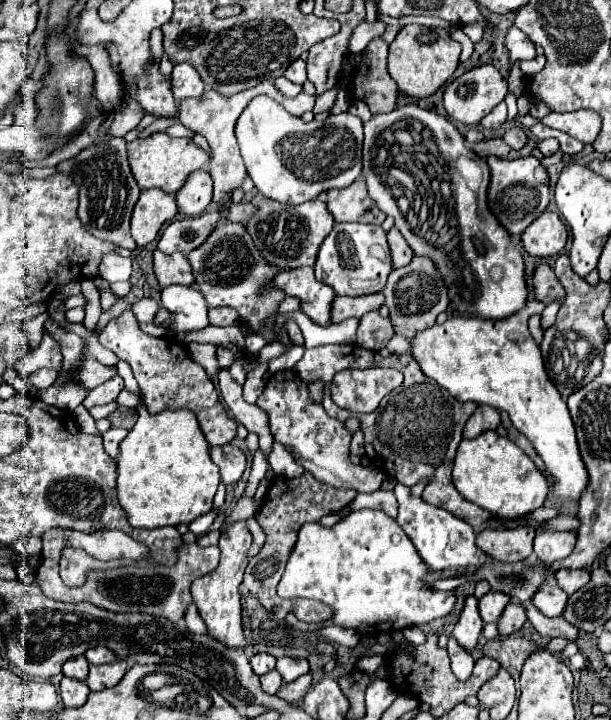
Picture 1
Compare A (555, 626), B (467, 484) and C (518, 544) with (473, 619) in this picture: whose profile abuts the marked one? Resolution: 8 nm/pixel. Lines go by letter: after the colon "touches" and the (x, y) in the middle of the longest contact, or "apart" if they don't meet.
A: apart
B: apart
C: apart

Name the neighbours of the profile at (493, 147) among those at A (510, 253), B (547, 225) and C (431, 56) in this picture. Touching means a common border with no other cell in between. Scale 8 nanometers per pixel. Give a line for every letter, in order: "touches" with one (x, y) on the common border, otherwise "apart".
A: touches (475, 153)
B: apart
C: apart

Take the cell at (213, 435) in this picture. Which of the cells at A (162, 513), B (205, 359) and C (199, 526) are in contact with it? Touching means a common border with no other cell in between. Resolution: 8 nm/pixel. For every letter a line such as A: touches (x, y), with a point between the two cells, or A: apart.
A: touches (169, 409)
B: touches (197, 362)
C: apart

